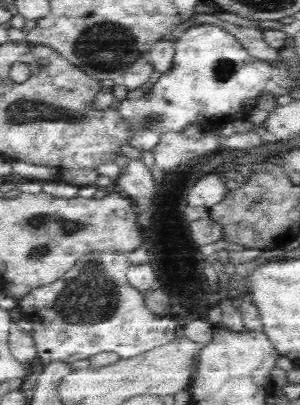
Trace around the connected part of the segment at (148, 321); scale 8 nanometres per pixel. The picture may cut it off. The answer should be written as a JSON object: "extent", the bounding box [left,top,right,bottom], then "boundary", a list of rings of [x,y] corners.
{"extent":[18,246,177,365],"boundary":[[[108,246],[106,249],[89,250],[80,254],[56,282],[29,292],[18,305],[22,317],[32,322],[37,354],[44,365],[52,363],[72,364],[76,360],[86,360],[99,352],[116,352],[122,359],[142,355],[177,339],[176,325],[172,314],[156,315],[144,304],[144,293],[129,283],[127,274],[131,270],[127,250]]]}

